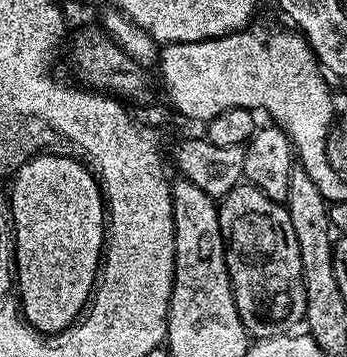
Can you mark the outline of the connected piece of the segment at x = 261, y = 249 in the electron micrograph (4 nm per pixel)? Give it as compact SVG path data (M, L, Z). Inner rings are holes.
M246 183L235 185L218 206L226 269L239 318L250 336L275 337L286 330L286 323L300 322L305 313L301 253L287 208Z

